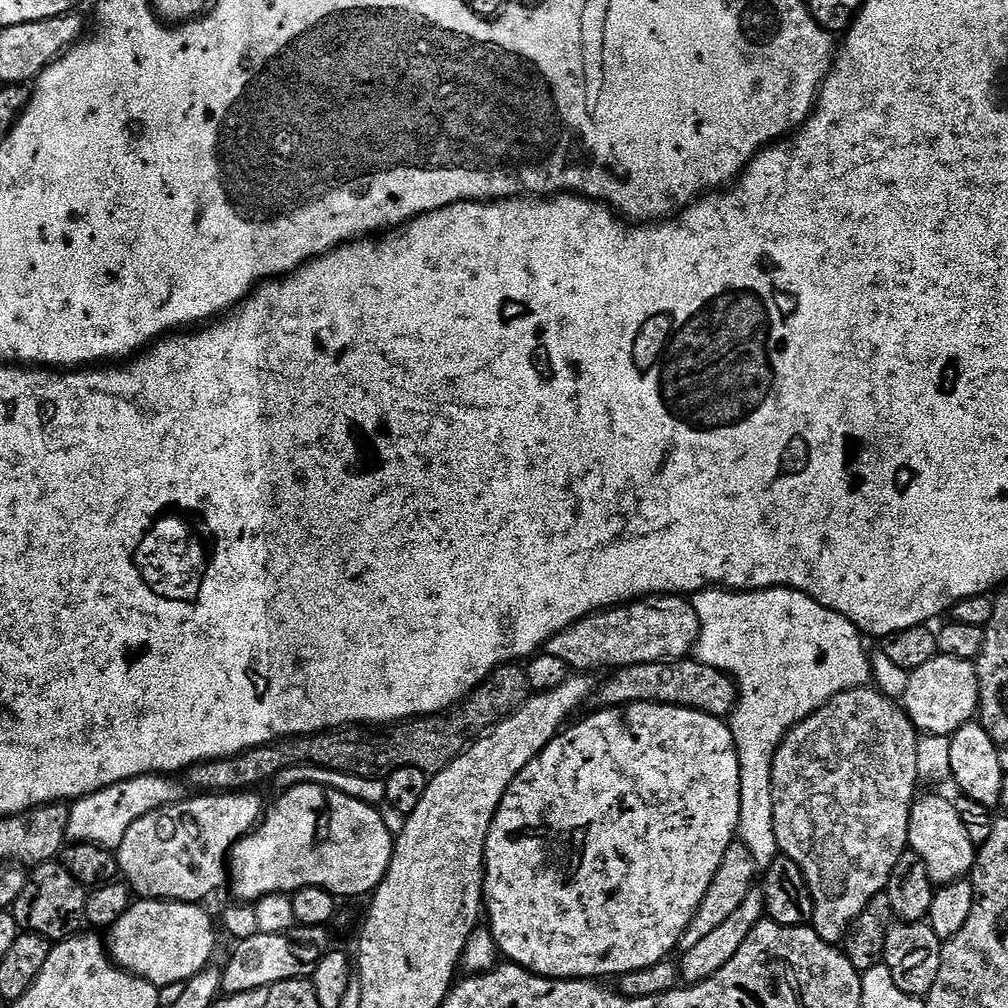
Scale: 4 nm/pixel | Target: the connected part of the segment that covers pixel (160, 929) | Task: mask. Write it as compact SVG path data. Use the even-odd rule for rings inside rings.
M137 899L111 925L112 952L115 961L125 971L138 976L157 986L164 984L180 984L193 980L203 968L213 963L212 955L216 952L216 924L210 913L200 904L187 904L181 900Z

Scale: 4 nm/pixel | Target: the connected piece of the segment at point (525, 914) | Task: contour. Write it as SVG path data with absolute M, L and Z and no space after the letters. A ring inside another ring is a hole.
M630 704L622 708L605 708L596 710L593 716L585 718L581 724L573 723L571 726L565 727L554 739L551 740L545 748L540 751L536 759L524 767L518 774L518 778L514 778L514 782L508 788L508 795L500 804L500 808L496 811L496 817L492 823L492 829L488 835L488 849L484 851L484 859L486 861L486 888L496 900L508 900L508 908L496 908L492 912L492 926L495 934L500 938L499 949L505 952L507 959L513 964L522 964L526 968L532 969L533 972L540 976L553 976L556 980L569 980L574 976L583 976L585 978L619 978L625 972L633 972L634 970L642 970L646 966L654 966L654 962L665 959L669 955L668 952L673 947L679 945L680 937L684 935L684 931L688 929L692 919L696 917L700 904L706 898L706 890L710 890L710 886L714 882L714 878L718 874L718 866L722 862L722 858L726 854L726 850L737 839L740 832L740 811L742 810L742 778L740 777L740 750L736 742L736 736L732 733L731 727L721 717L712 716L709 712L700 712L696 708L684 708L680 704Z

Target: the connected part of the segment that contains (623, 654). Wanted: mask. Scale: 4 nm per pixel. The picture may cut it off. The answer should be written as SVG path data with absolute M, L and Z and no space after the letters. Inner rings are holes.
M661 594L592 612L581 620L575 620L569 628L548 641L546 650L570 666L585 660L596 668L617 670L631 664L687 657L699 639L700 615L696 613L695 603L680 594Z

